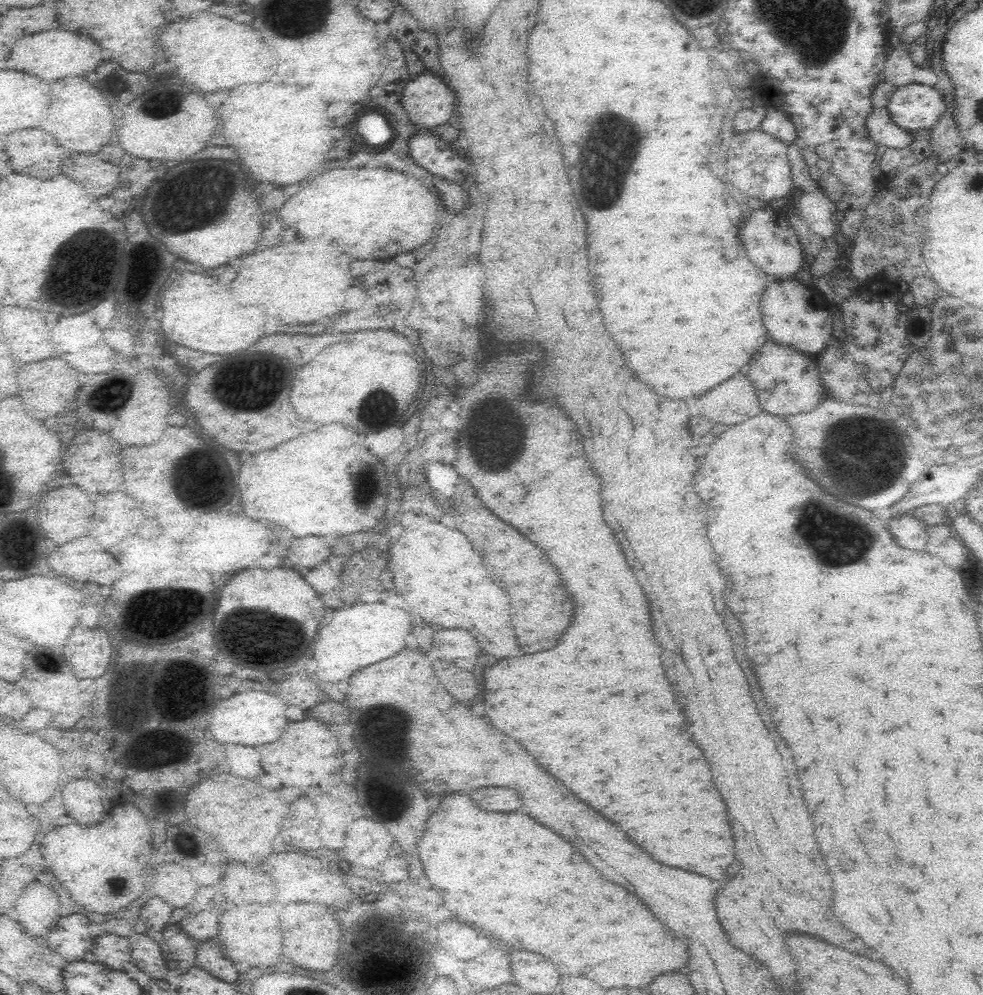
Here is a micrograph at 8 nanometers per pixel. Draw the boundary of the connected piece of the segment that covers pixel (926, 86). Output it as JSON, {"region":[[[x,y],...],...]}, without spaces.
{"region":[[[930,79],[899,86],[888,98],[886,108],[898,127],[922,136],[946,110],[947,92]]]}

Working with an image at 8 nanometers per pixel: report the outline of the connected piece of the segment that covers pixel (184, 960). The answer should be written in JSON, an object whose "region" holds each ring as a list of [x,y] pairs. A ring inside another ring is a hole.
{"region":[[[176,920],[166,925],[156,937],[166,964],[174,977],[183,975],[192,967],[198,966],[196,963],[197,943],[180,927]]]}

